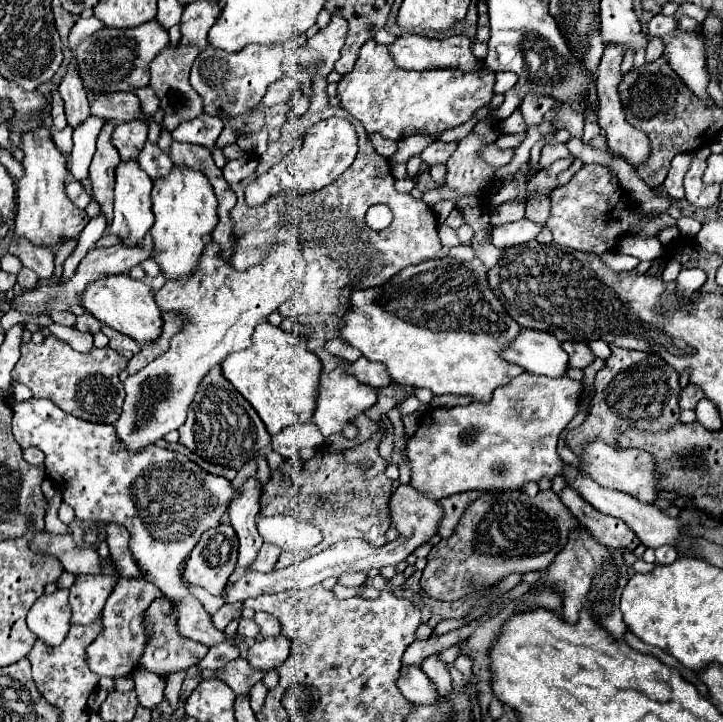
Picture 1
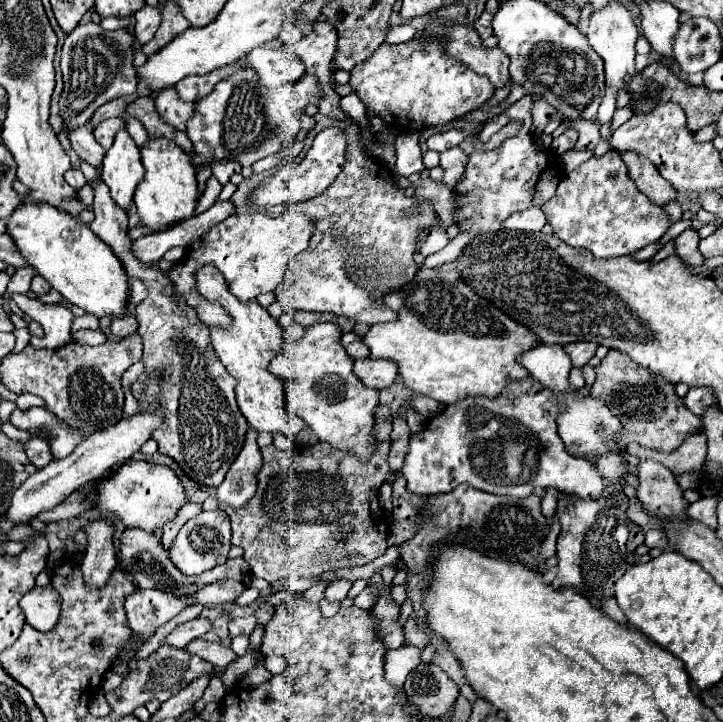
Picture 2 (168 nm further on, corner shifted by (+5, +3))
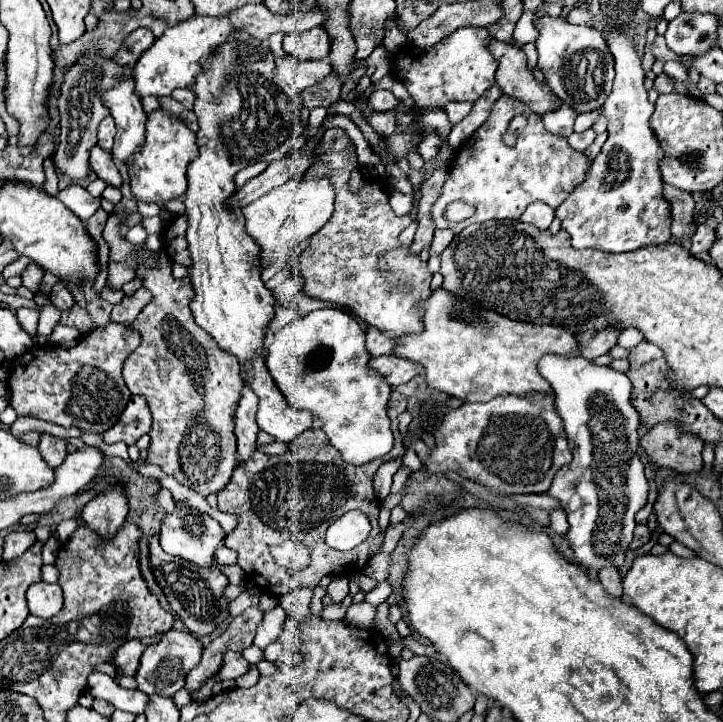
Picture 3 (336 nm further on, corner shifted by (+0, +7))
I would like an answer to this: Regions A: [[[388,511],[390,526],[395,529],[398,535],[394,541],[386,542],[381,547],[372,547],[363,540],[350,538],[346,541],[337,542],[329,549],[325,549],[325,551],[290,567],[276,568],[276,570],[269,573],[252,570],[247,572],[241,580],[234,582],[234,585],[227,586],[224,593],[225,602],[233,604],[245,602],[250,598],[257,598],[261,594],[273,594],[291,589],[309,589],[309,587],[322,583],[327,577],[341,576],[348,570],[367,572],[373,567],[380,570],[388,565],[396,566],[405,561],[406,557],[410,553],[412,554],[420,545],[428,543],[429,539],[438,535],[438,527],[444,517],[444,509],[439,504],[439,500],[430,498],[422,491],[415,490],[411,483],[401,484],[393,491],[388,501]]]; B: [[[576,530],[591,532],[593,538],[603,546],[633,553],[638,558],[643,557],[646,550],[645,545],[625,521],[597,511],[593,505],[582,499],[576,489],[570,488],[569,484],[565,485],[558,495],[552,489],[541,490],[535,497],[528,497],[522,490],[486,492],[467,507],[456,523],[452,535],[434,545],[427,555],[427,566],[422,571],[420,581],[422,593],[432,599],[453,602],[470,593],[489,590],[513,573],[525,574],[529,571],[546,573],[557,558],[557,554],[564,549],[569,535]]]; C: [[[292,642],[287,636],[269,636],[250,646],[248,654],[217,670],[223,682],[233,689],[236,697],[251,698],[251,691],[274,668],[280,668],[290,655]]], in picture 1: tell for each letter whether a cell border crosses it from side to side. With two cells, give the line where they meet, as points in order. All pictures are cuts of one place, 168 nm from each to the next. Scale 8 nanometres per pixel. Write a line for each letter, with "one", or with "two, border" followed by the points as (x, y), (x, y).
A: one
B: two, border (558, 495), (560, 501), (587, 530)
C: two, border (245, 655), (245, 659), (254, 668), (268, 669), (270, 671)

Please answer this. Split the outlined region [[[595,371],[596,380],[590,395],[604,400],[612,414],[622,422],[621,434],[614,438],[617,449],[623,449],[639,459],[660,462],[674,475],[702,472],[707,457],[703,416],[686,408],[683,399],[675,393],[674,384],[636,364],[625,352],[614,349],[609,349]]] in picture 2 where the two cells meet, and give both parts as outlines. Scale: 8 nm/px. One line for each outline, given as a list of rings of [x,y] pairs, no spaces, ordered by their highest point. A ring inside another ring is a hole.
[[[609,349],[595,371],[596,380],[590,395],[604,400],[612,414],[622,422],[621,434],[614,438],[617,449],[625,450],[632,442],[636,442],[644,448],[670,453],[683,445],[688,435],[703,433],[703,416],[686,408],[683,399],[675,393],[675,385],[636,364],[625,352]]]
[[[703,433],[688,435],[683,445],[670,453],[644,448],[636,442],[628,445],[625,451],[639,459],[652,459],[660,462],[674,475],[686,472],[700,473],[707,457],[707,436]]]

